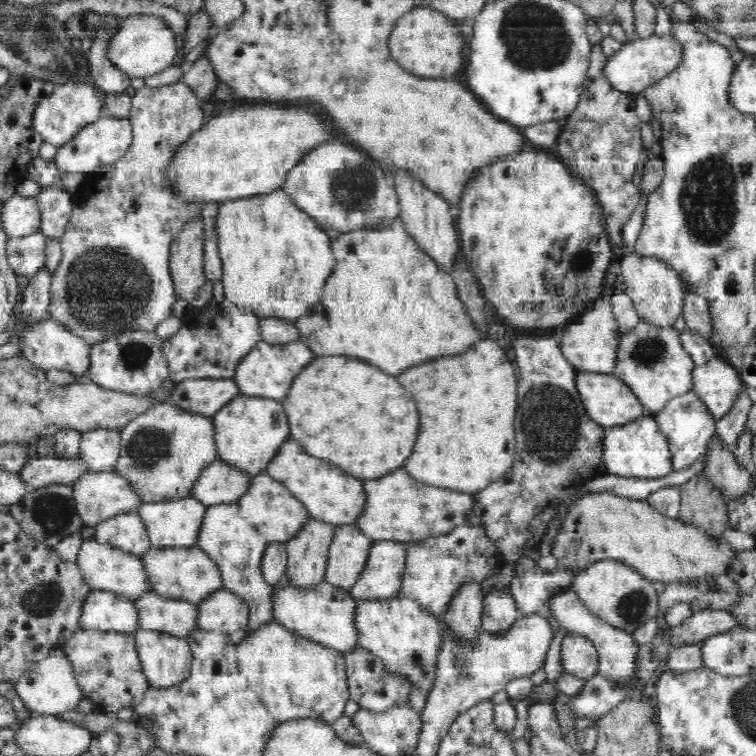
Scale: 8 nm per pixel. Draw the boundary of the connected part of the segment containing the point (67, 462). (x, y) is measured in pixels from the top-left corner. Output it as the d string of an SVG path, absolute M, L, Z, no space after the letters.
M52 452L44 457L32 456L18 473L33 490L54 483L71 485L86 472L87 466L81 458L59 458L59 455Z

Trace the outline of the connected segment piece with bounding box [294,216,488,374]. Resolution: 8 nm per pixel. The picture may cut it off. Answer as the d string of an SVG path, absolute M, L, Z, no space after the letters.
M399 216L392 221L390 226L385 226L381 229L355 230L348 232L348 234L338 236L332 242L332 252L336 254L336 270L332 272L332 278L328 278L328 282L326 282L326 286L322 290L320 302L316 302L316 306L312 306L312 312L310 314L294 320L294 325L299 330L299 340L306 343L307 347L316 356L354 356L354 358L360 358L360 360L366 360L366 362L378 366L380 370L384 370L388 374L400 374L406 368L416 366L416 364L420 364L424 360L430 360L430 358L465 353L476 342L488 338L486 331L479 330L479 327L474 325L474 320L467 314L464 303L459 299L457 286L452 276L448 275L444 271L444 268L440 268L435 259L418 245L411 234L408 234L404 222L402 222Z

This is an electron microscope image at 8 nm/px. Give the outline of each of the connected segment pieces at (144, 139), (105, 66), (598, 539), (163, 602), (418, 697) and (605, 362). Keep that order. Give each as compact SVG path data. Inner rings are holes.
M182 80L158 88L144 86L136 90L128 118L133 137L130 148L114 163L112 172L102 178L102 190L88 190L80 196L80 204L74 204L74 212L60 238L62 258L52 276L49 313L52 319L90 345L127 331L154 331L162 320L172 316L172 304L177 298L170 275L169 252L175 236L190 218L202 213L202 206L180 199L174 183L168 179L168 168L178 148L207 121L202 105L203 101Z
M98 28L93 32L93 42L87 56L91 66L91 76L95 87L104 94L122 94L130 86L130 77L118 70L107 57L107 48L113 33Z
M600 492L588 493L588 496L582 496L574 506L568 506L562 528L557 530L553 538L551 554L556 558L559 570L581 571L594 562L610 559L627 563L648 580L671 583L726 574L738 551L733 551L730 544L722 537L711 538L710 534L706 534L698 526L660 514L647 499L629 499L608 492Z
M152 590L132 601L139 615L139 629L186 637L199 626L199 609L194 603L160 596Z
M398 594L387 600L359 601L358 615L356 618L356 633L358 633L358 645L367 652L381 659L384 670L397 677L405 678L409 682L408 703L414 712L422 714L427 696L436 680L436 662L443 645L443 628L440 628L440 619L436 619L432 613L422 607L412 598Z
M600 300L588 310L585 310L584 316L578 322L570 324L564 330L564 336L560 338L560 348L564 357L577 371L612 374L617 361L621 334L616 320L614 320L610 302Z

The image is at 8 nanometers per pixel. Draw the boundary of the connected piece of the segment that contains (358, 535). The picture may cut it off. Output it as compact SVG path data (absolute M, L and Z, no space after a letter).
M355 524L336 526L330 545L325 581L348 591L364 570L374 542Z

